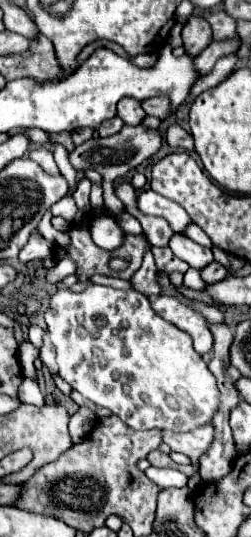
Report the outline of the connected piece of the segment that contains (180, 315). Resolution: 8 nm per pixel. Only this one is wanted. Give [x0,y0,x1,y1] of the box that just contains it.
[151,296,213,354]

